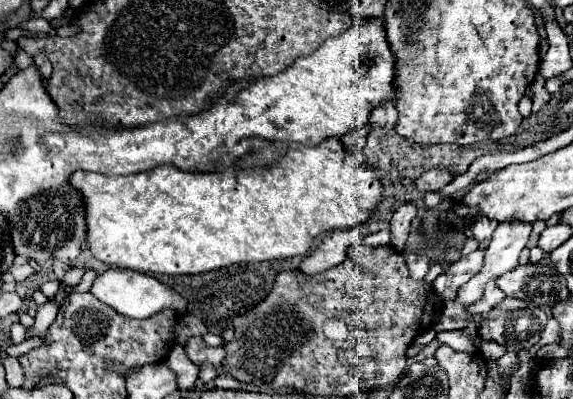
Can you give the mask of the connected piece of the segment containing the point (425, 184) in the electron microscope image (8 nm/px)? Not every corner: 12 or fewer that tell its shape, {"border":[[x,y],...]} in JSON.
{"border":[[431,169],[415,179],[415,187],[437,191],[451,183],[455,173]]}

